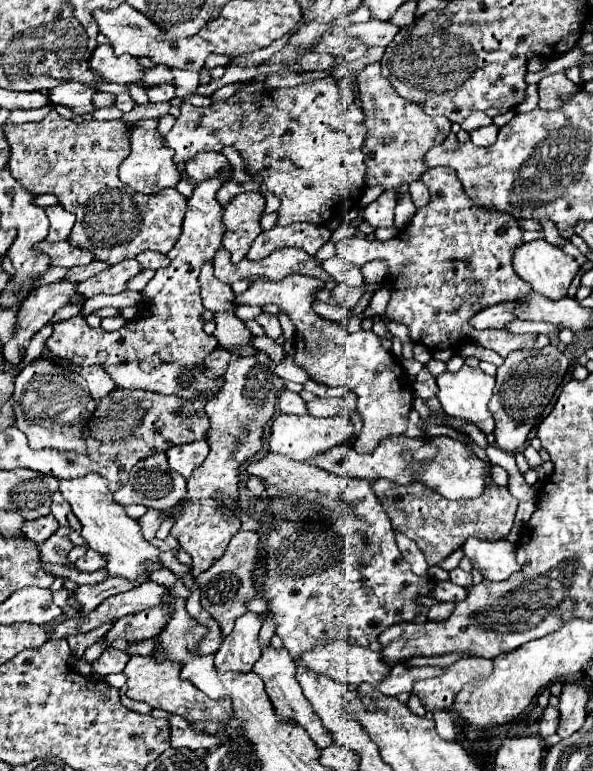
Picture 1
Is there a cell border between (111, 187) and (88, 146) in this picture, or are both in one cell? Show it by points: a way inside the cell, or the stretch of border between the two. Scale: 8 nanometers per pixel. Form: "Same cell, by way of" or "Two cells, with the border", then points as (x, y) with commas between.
Same cell, by way of (112, 165), (90, 156)

